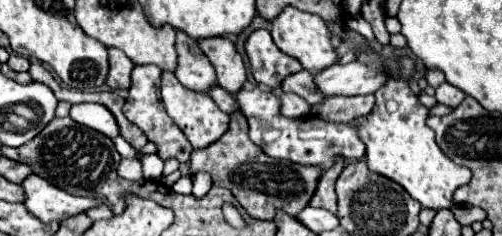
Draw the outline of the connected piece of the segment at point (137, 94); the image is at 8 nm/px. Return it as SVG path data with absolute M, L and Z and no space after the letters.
M148 64L148 66L134 66L134 70L132 70L132 86L130 86L130 92L128 92L128 98L126 98L126 104L124 104L124 116L146 134L148 142L154 142L158 146L156 154L162 160L176 158L180 164L184 164L184 162L190 160L192 146L186 140L184 132L168 116L168 112L166 112L166 108L162 104L162 98L160 98L160 78L162 78L162 68L156 68L152 64Z

